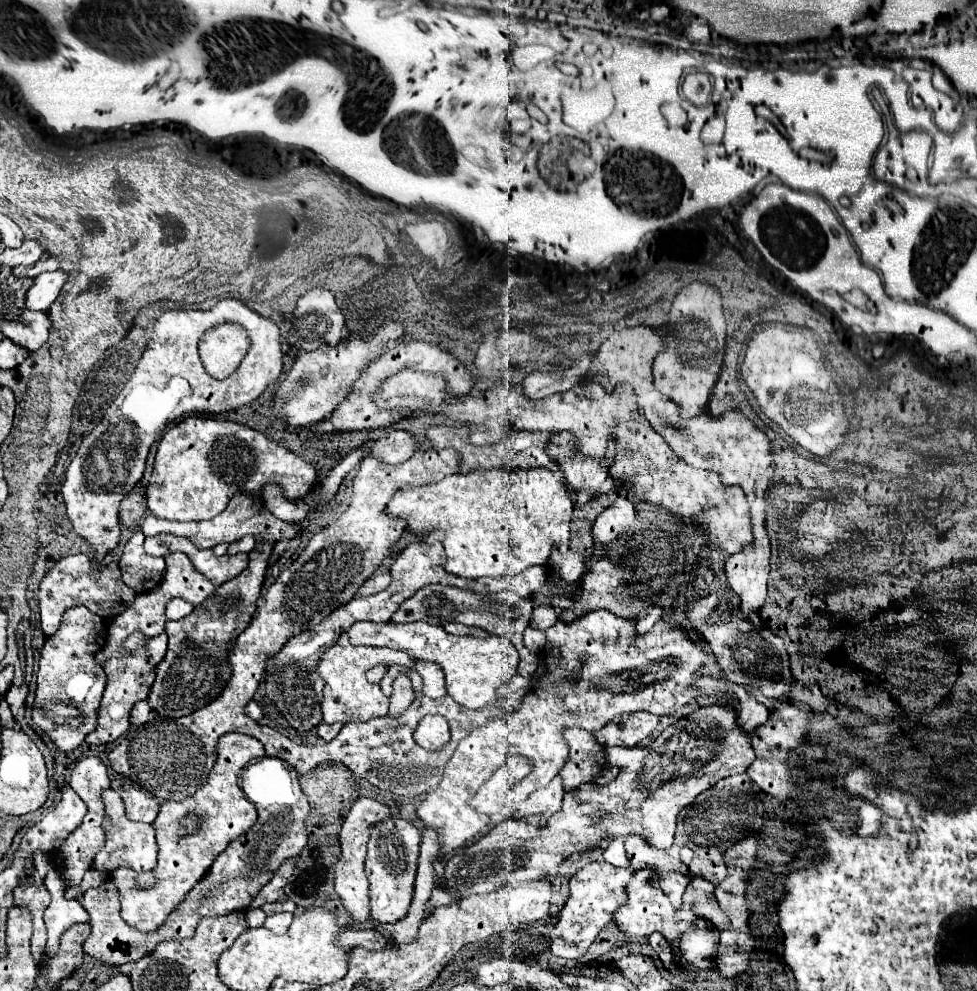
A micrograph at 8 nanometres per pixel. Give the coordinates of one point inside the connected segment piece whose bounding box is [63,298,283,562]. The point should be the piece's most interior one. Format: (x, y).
(169, 382)

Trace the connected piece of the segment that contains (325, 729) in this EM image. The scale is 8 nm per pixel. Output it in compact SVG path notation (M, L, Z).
M321 722L321 724L317 726L317 734L319 734L325 742L329 742L329 740L333 740L333 738L339 734L341 728L343 728L341 724L327 724L327 722Z

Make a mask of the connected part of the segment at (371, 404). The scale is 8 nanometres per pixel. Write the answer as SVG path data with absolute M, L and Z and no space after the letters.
M417 340L401 342L395 348L389 348L379 358L375 358L369 366L365 366L365 370L361 370L357 380L345 388L345 398L337 404L337 408L323 422L331 424L333 432L373 432L373 430L385 430L385 428L401 422L405 418L405 414L401 414L401 410L379 408L375 404L375 396L377 396L383 380L387 380L389 376L393 376L405 368L415 368L415 370L429 372L429 374L441 374L445 378L445 392L453 398L467 396L473 386L473 378L471 378L469 370L459 360L449 356L445 350L441 350L433 344L427 344L427 342L417 342Z

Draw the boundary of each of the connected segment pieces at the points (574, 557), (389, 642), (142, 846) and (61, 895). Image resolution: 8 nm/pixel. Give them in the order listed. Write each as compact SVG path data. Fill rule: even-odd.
M552 550L550 560L559 566L559 576L557 576L557 580L563 582L563 584L575 584L575 582L583 576L585 564L581 562L579 554L573 552L573 550L571 550L567 556L559 554L557 550Z
M355 622L347 628L347 636L353 646L387 646L393 650L403 650L413 658L423 658L439 664L445 670L447 690L451 690L451 698L467 710L481 710L485 706L497 704L501 698L499 688L505 686L511 676L517 674L519 664L517 650L511 644L507 644L503 636L453 636L447 634L441 626L431 626L427 622Z
M105 790L103 792L103 802L105 802L105 820L103 820L103 830L107 836L105 848L95 856L93 868L111 874L113 870L121 866L129 866L135 870L151 870L157 866L157 844L155 844L155 832L151 824L141 824L133 822L125 814L125 804L121 802L121 796L115 790Z
M57 870L47 872L45 886L51 894L51 904L45 910L45 926L49 934L47 952L53 956L59 950L61 934L77 922L89 922L89 914L85 914L85 908L77 900L65 898L65 884L63 878L57 874Z

